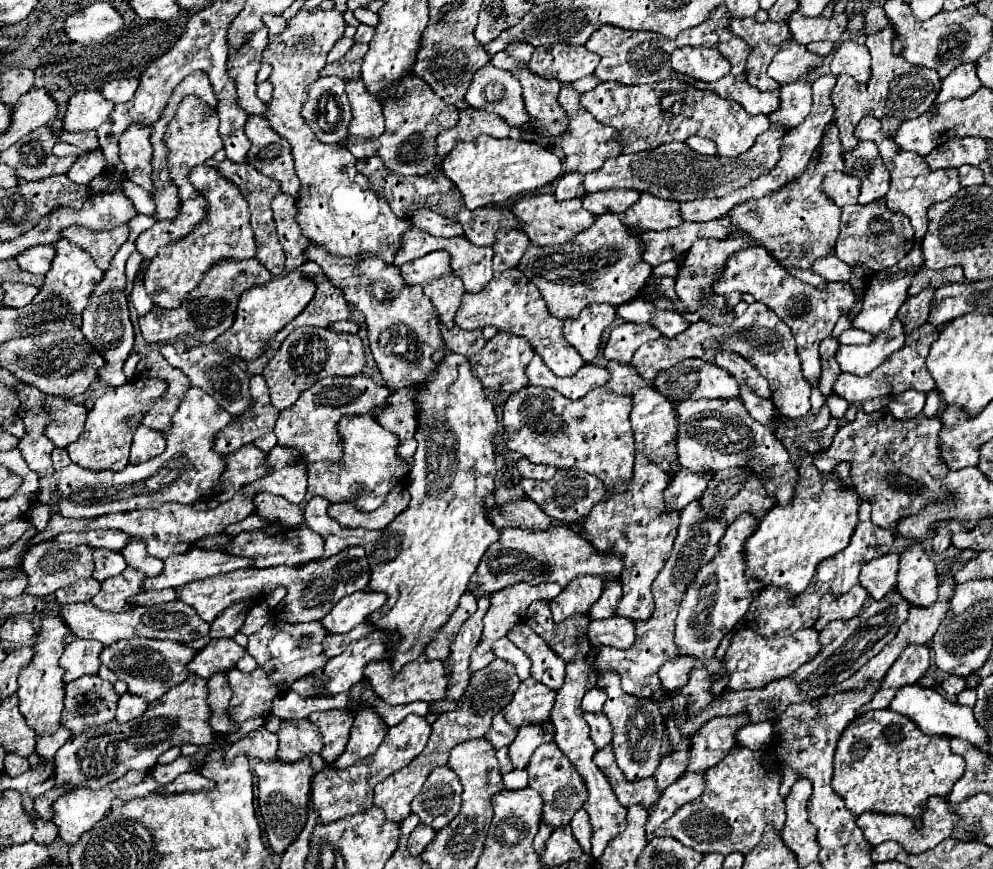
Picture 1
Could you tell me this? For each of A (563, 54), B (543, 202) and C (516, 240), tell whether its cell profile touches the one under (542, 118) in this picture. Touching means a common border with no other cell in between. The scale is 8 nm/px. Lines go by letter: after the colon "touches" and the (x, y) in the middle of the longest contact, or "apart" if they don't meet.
A: touches (544, 77)
B: apart
C: apart

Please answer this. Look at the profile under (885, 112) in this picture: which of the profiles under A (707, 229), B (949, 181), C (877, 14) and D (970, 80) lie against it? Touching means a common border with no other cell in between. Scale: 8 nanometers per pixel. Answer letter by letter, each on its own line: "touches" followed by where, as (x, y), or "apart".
A: touches (838, 138)
B: touches (880, 128)
C: touches (878, 30)
D: touches (938, 93)

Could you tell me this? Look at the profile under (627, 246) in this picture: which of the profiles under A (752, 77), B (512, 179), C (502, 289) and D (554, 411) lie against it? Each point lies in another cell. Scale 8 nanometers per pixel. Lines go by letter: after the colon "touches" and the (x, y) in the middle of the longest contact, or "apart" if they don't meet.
A: apart
B: apart
C: touches (540, 294)
D: apart

